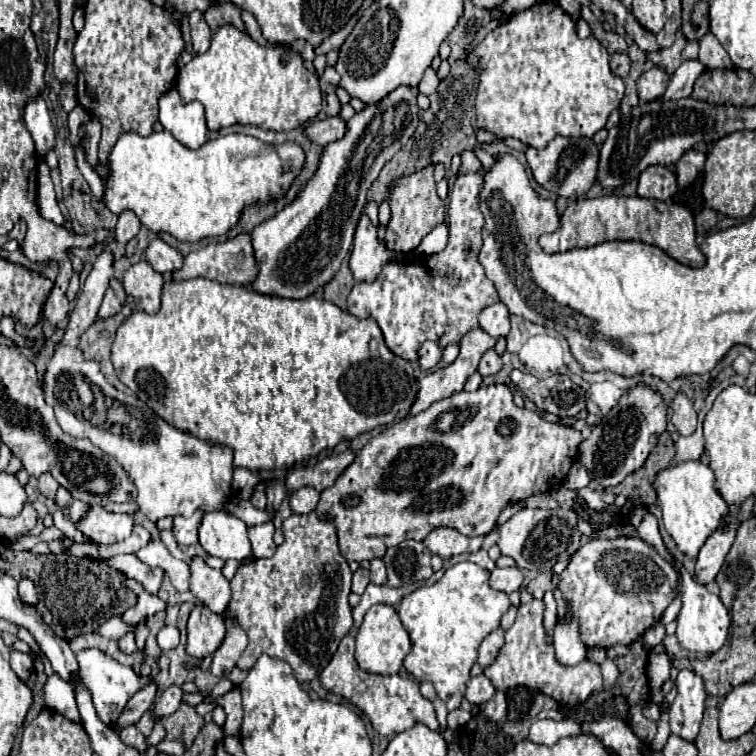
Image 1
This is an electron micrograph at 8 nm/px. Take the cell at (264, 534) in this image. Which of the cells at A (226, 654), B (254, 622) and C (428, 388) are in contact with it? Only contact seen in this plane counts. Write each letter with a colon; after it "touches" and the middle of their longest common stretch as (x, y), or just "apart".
A: apart
B: touches (275, 548)
C: apart

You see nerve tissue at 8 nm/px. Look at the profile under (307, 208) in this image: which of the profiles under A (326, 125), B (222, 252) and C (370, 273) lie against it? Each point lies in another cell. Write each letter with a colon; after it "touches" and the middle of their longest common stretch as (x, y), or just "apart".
A: touches (340, 137)
B: touches (253, 257)
C: touches (354, 233)

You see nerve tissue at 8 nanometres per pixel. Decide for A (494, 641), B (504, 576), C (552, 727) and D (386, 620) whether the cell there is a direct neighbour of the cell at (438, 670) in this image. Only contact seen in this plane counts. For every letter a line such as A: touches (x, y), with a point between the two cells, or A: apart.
A: touches (482, 641)
B: touches (493, 588)
C: apart
D: touches (409, 637)

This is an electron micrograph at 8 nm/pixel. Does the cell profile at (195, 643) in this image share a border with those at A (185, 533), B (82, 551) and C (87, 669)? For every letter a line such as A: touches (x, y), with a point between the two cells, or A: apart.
A: apart
B: apart
C: apart

